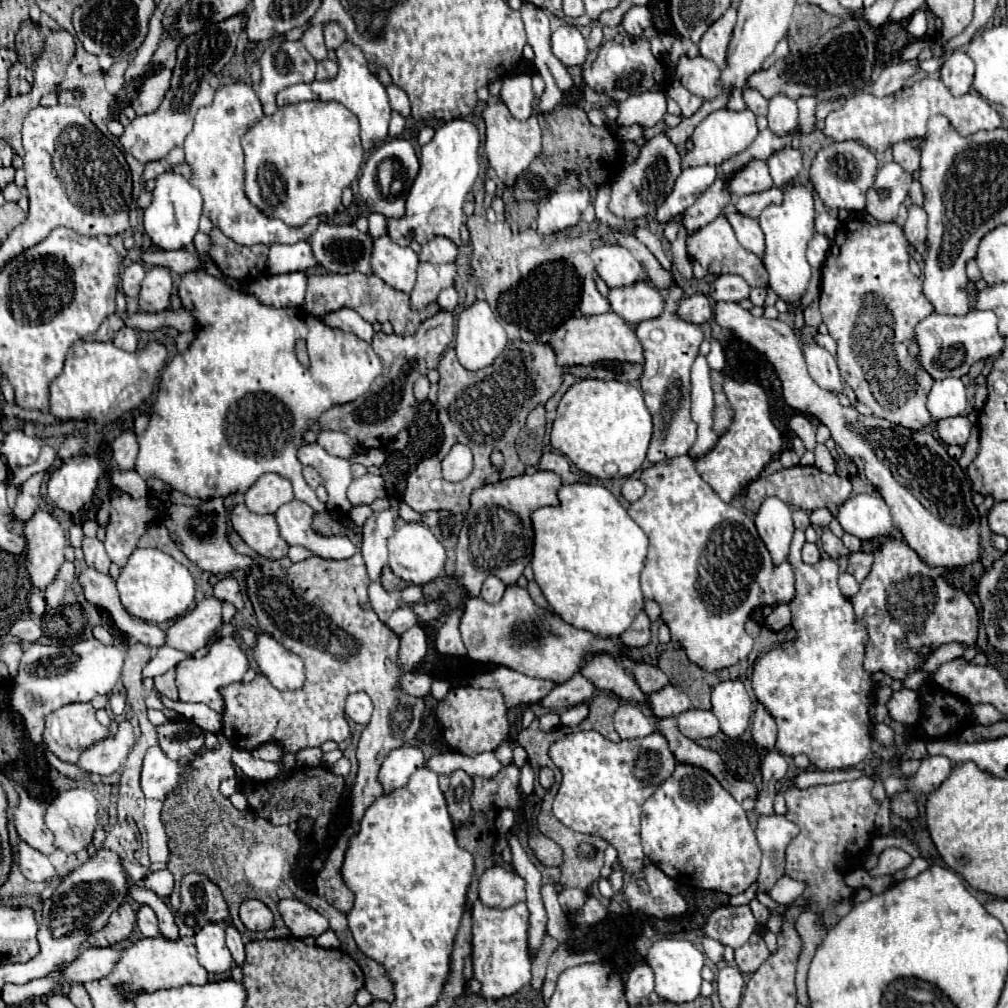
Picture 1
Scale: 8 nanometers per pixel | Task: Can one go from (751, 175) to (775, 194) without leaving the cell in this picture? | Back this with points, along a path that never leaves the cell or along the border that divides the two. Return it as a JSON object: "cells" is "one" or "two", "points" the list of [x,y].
{"cells":"two","points":[[735,197],[741,195],[752,195],[755,193],[764,193],[765,191],[772,189],[774,186]]}

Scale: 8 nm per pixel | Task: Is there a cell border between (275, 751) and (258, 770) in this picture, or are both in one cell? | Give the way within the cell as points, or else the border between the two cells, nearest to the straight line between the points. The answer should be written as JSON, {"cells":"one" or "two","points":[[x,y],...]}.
{"cells":"two","points":[[252,752],[252,754],[255,757],[258,757],[259,759],[268,762],[280,761],[284,752]]}

